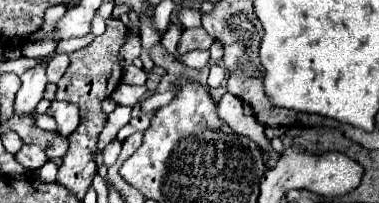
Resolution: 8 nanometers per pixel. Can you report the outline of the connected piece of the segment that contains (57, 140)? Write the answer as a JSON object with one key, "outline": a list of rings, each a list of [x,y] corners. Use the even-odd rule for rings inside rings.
{"outline":[[[31,128],[29,138],[31,138],[33,144],[41,146],[51,160],[63,158],[63,154],[67,152],[67,138],[63,138],[57,132],[45,132],[45,130],[39,130],[39,128]]]}

